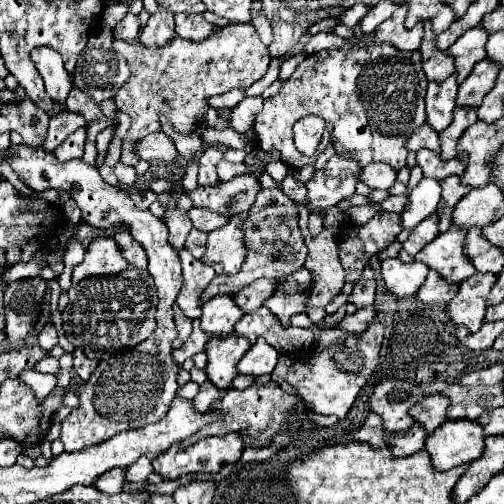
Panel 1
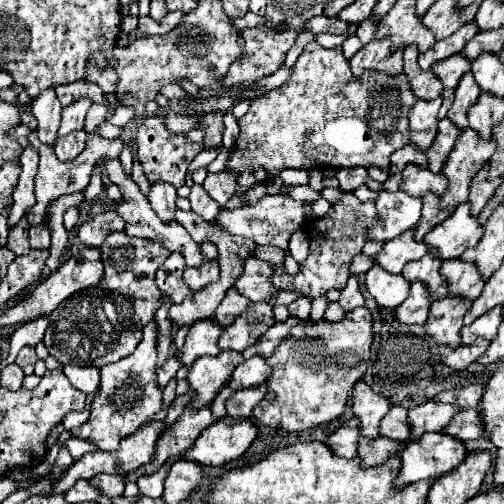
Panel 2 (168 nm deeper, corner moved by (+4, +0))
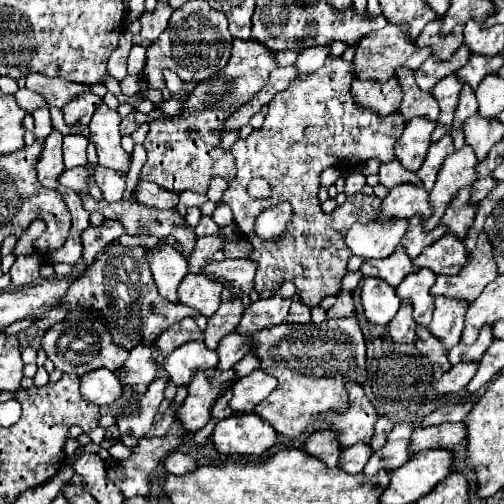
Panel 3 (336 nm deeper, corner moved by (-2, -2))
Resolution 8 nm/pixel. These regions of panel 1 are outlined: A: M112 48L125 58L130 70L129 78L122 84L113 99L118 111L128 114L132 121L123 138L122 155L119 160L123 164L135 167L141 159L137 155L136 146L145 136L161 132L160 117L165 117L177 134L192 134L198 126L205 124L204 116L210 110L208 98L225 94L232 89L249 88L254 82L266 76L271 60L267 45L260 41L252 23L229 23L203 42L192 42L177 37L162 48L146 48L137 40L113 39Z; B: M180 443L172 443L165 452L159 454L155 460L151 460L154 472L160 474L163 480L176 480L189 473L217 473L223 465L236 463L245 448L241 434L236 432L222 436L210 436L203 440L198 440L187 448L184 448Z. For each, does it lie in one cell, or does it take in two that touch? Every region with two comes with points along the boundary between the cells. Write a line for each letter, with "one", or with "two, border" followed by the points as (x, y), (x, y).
A: one
B: one

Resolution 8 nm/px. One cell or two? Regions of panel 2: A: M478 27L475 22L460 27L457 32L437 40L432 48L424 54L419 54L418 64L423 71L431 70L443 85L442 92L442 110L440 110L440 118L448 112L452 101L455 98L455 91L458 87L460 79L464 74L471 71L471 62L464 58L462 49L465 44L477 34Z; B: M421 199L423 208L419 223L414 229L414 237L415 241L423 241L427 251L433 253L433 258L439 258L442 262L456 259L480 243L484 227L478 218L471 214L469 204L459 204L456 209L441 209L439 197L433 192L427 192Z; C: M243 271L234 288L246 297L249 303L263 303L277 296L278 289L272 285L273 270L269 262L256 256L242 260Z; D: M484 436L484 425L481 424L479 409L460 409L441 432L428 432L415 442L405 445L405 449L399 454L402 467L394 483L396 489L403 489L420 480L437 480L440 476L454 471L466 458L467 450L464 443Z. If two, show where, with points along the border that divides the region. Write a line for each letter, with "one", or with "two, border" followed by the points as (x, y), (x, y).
A: two, border (460, 53), (454, 53), (437, 61), (431, 69)
B: two, border (453, 209), (447, 217), (435, 225), (423, 237), (423, 240)
C: one
D: two, border (440, 432), (452, 435), (464, 442)

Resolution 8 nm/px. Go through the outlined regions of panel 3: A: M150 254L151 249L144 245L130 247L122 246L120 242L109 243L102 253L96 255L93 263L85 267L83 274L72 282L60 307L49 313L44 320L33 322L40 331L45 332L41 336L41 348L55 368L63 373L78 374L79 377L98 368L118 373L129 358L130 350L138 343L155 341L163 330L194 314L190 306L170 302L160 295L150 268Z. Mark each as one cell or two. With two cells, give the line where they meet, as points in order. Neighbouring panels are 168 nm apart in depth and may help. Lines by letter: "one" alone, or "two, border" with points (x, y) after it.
A: two, border (44, 331), (73, 308), (94, 308), (101, 315), (112, 340), (129, 350)

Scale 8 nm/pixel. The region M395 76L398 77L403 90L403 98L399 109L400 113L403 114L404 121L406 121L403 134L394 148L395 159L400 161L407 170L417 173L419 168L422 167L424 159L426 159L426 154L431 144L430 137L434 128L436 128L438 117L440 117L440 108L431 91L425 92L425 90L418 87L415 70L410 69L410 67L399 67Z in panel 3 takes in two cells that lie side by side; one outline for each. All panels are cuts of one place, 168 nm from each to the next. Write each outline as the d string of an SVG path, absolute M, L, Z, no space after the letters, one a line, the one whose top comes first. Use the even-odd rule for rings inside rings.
M399 67L395 76L398 77L403 90L399 109L403 114L404 121L410 121L411 118L418 116L438 121L438 117L440 117L439 104L431 91L425 92L418 87L415 70L410 67Z
M423 116L411 118L406 121L406 126L395 145L395 159L400 161L407 170L418 172L422 167L428 148L431 144L430 137L437 121L430 120Z

